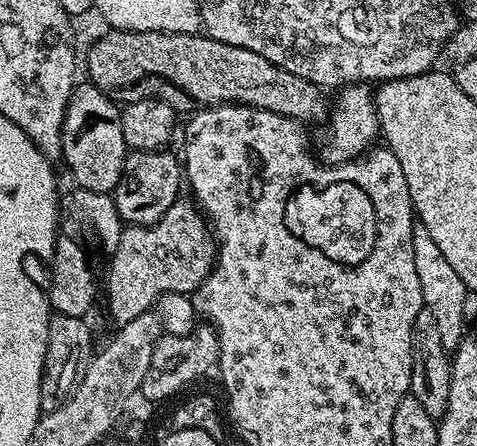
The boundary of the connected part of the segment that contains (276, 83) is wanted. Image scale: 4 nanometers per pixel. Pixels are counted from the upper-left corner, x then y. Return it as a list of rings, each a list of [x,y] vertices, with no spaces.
[[[111,29],[107,31],[104,37],[99,37],[91,45],[91,50],[87,53],[87,73],[90,84],[95,85],[106,97],[110,97],[116,103],[130,103],[132,101],[142,101],[144,99],[154,99],[159,103],[166,103],[172,110],[183,112],[183,115],[190,114],[192,111],[201,109],[210,109],[213,105],[248,105],[254,109],[264,109],[273,111],[282,117],[293,117],[300,123],[307,121],[326,122],[329,117],[329,108],[327,109],[327,97],[322,88],[309,79],[301,79],[301,75],[293,75],[293,71],[285,71],[285,67],[277,67],[277,63],[269,63],[265,55],[257,55],[257,51],[249,51],[245,47],[233,47],[229,43],[221,43],[217,39],[199,33],[158,33],[157,31],[123,31],[121,29]]]

